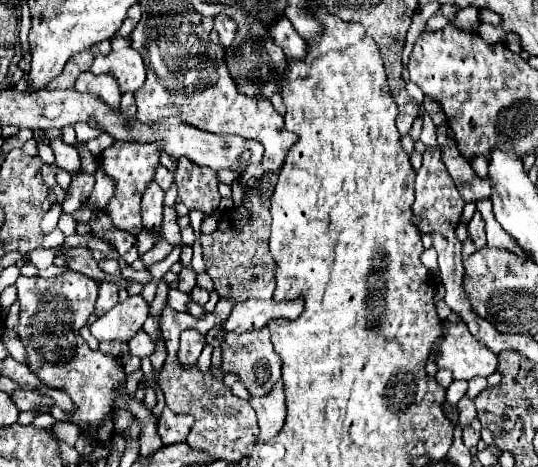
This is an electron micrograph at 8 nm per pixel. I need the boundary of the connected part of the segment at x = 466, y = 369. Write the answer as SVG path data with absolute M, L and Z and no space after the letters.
M443 323L445 335L435 353L435 363L439 369L453 371L455 379L489 377L497 369L497 355L487 351L487 347L477 341L465 323Z

